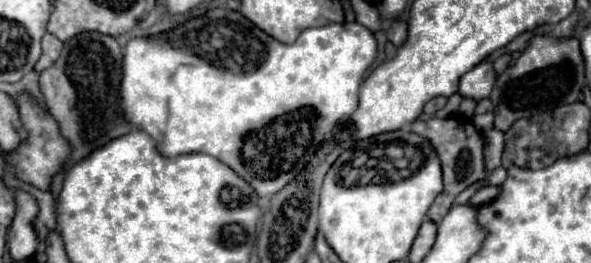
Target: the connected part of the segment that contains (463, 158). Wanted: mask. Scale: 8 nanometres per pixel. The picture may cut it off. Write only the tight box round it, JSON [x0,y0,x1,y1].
[411,117,485,223]

